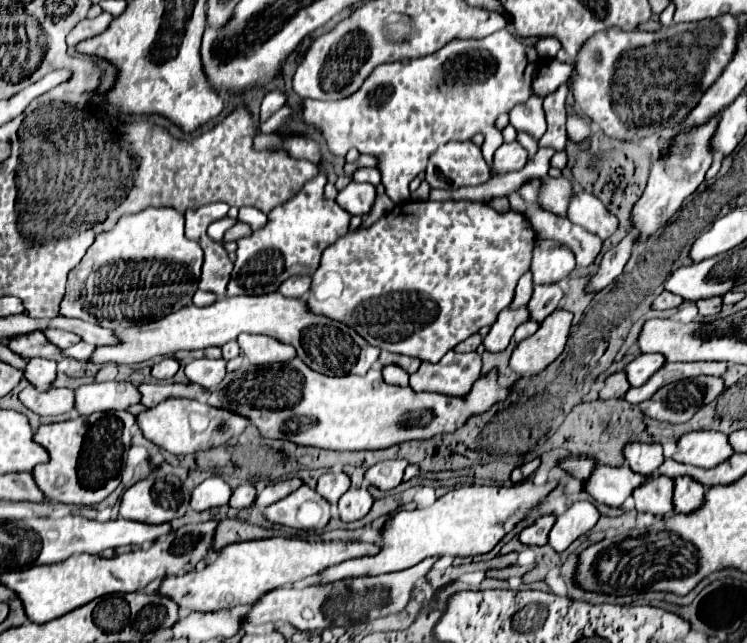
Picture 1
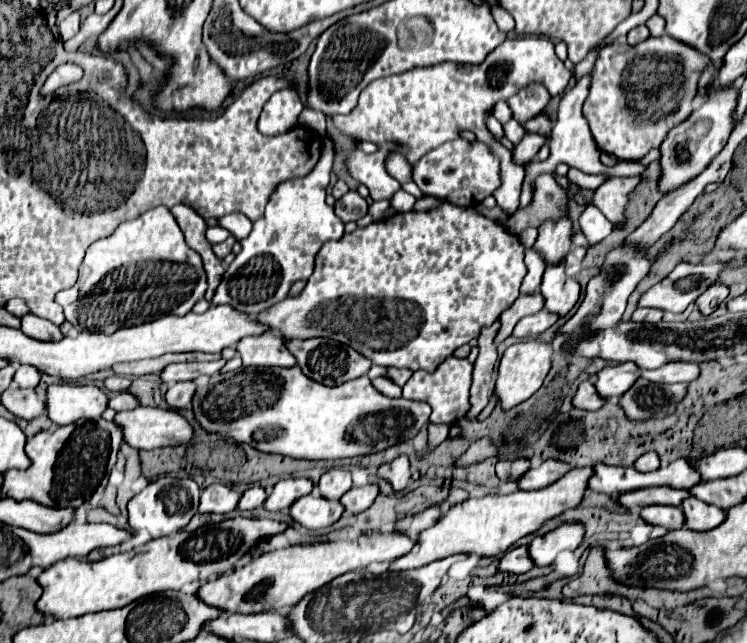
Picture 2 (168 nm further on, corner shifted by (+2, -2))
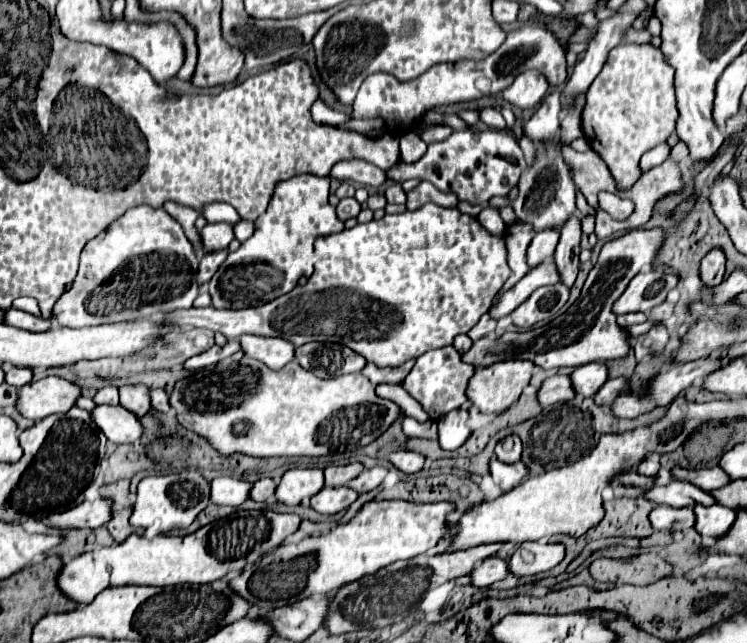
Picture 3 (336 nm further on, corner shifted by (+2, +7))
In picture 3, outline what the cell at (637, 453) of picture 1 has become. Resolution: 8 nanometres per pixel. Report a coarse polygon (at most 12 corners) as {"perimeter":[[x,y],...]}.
{"perimeter":[[648,457],[636,467],[640,475],[656,475],[658,457]]}

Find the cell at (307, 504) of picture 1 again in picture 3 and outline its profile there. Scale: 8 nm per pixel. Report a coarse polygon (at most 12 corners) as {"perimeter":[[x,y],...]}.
{"perimeter":[[324,487],[310,499],[318,513],[350,507],[358,493],[348,487]]}

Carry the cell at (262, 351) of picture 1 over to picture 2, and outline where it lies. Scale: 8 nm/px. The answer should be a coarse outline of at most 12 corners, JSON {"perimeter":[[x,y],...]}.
{"perimeter":[[274,332],[238,342],[244,366],[296,364]]}

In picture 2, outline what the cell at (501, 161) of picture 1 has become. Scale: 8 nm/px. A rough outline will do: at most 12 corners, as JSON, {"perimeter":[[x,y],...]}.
{"perimeter":[[526,134],[514,146],[516,164],[530,162],[546,142],[544,134]]}

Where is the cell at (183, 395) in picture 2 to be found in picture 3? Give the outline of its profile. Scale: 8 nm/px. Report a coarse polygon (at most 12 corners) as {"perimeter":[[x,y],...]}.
{"perimeter":[[164,389],[152,391],[152,407],[168,413],[168,393]]}

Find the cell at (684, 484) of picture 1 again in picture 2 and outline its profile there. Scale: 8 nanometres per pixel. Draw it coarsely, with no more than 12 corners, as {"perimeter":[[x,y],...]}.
{"perimeter":[[684,500],[686,528],[708,532],[726,520],[724,510]]}

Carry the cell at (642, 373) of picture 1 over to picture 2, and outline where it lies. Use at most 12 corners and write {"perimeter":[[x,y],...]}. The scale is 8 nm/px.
{"perimeter":[[634,364],[606,366],[594,374],[598,396],[630,388]]}

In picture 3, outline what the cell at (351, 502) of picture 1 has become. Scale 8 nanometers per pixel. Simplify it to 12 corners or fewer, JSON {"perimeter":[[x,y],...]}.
{"perimeter":[[386,467],[364,469],[348,487],[368,493],[382,483]]}

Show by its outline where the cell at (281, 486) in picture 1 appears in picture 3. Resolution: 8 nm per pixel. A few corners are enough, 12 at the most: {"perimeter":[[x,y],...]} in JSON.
{"perimeter":[[288,469],[276,501],[298,505],[324,487],[322,469]]}

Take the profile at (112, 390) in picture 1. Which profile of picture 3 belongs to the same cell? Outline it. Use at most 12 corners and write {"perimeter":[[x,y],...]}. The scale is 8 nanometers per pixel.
{"perimeter":[[50,375],[20,389],[16,409],[40,421],[68,413],[82,389]]}

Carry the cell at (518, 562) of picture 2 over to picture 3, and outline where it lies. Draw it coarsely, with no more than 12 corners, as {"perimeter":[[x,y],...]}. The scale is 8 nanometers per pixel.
{"perimeter":[[500,557],[484,559],[472,571],[476,587],[490,587],[508,577],[508,563]]}

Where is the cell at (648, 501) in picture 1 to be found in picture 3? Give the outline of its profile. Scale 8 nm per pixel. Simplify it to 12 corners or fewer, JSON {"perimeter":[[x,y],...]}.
{"perimeter":[[660,507],[650,523],[660,531],[682,531],[696,521],[690,507]]}

